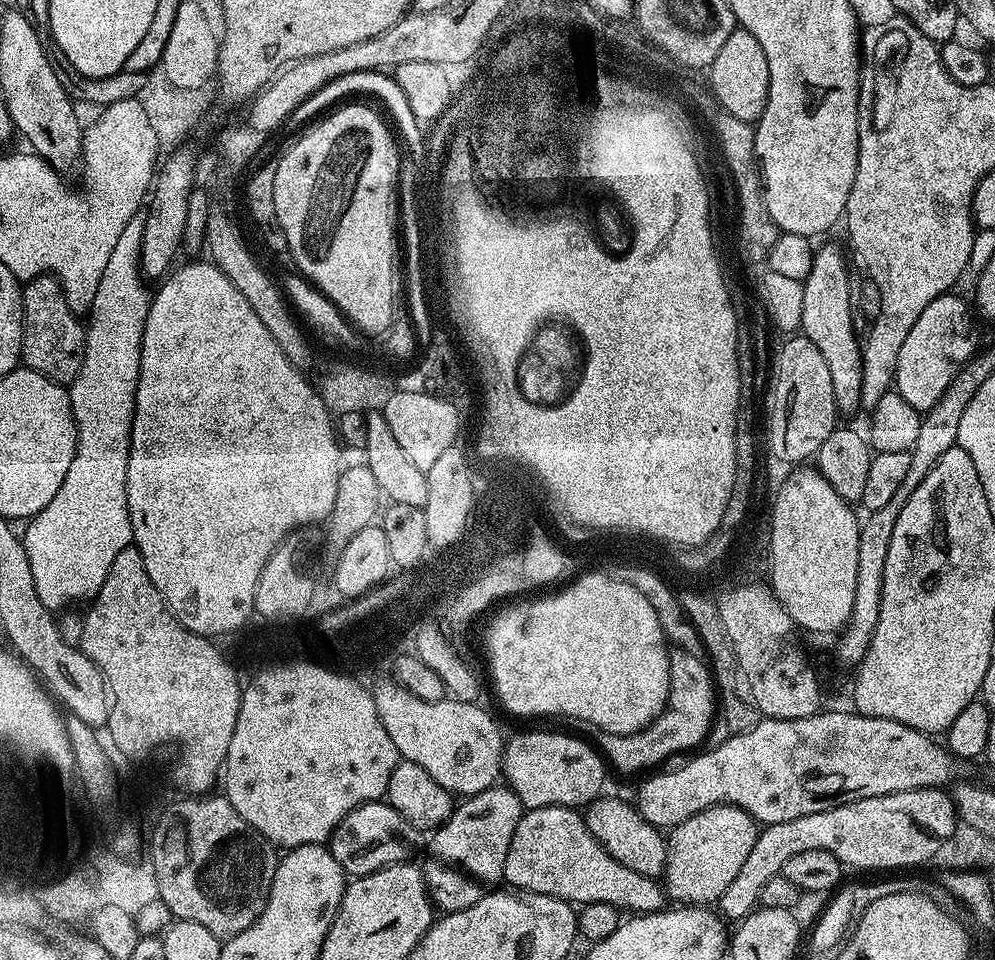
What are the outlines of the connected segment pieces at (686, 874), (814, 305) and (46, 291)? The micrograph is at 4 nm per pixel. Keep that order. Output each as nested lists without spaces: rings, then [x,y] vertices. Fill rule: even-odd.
[[[714,804],[710,808],[704,808],[698,814],[694,814],[690,818],[686,818],[686,822],[682,822],[677,828],[671,829],[667,833],[668,853],[666,854],[666,866],[664,867],[664,875],[662,877],[662,887],[669,897],[677,896],[679,903],[684,906],[712,906],[719,901],[722,894],[726,894],[726,886],[730,886],[734,878],[738,875],[743,862],[749,857],[750,850],[753,849],[758,833],[758,821],[751,816],[746,810],[742,810],[733,804]]]
[[[824,244],[815,249],[814,266],[805,280],[802,320],[802,334],[826,358],[830,378],[834,381],[834,402],[837,413],[861,411],[860,391],[862,390],[862,362],[860,361],[861,341],[851,325],[850,294],[854,280],[848,277],[848,264],[844,252],[836,244]]]
[[[36,276],[23,285],[24,337],[20,347],[23,367],[34,370],[56,384],[71,385],[82,370],[85,325],[81,317],[70,310],[66,294],[55,276]]]

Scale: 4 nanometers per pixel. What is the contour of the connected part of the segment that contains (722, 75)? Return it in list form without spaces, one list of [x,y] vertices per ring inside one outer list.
[[[737,27],[726,38],[722,50],[718,50],[718,58],[710,65],[712,72],[711,95],[727,115],[742,118],[749,122],[759,120],[768,101],[770,86],[770,66],[766,66],[766,54],[762,54],[762,46],[758,46],[758,38],[746,29]]]

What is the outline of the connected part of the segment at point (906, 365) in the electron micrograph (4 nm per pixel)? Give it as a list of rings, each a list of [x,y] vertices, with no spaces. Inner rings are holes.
[[[945,294],[934,298],[934,302],[930,302],[922,314],[918,314],[918,322],[910,326],[910,334],[906,334],[906,342],[902,342],[902,350],[898,353],[894,390],[922,414],[948,393],[958,366],[967,365],[978,352],[969,301],[967,304],[962,297],[956,295]]]

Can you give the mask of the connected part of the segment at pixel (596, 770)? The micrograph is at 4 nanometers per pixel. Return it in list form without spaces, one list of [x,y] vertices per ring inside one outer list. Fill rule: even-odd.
[[[524,732],[513,740],[511,737],[504,746],[503,779],[519,792],[525,809],[542,806],[583,809],[605,791],[605,761],[589,744],[560,732]]]

